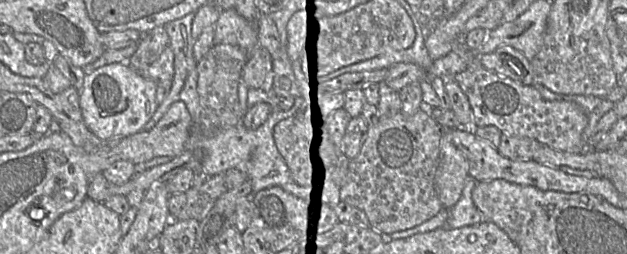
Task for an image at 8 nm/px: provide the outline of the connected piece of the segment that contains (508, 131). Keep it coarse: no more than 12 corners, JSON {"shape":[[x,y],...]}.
{"shape":[[469,65],[453,79],[474,127],[583,153],[576,103]]}

